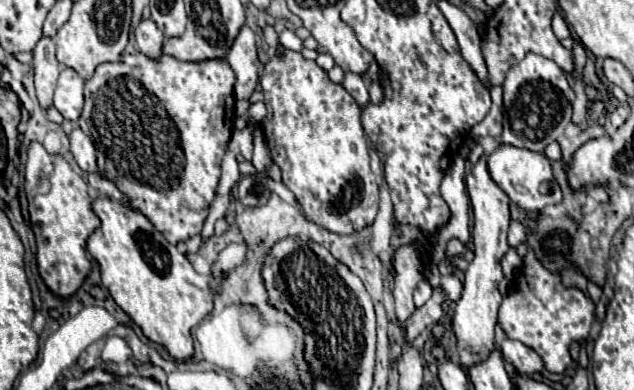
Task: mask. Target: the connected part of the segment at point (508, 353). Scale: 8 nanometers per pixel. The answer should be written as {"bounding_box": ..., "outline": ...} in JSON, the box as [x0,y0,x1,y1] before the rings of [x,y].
{"bounding_box":[495,328,543,374],"outline":[[[497,328],[495,342],[497,342],[503,358],[507,362],[511,362],[517,372],[521,372],[521,374],[535,374],[535,372],[543,370],[541,356],[535,350],[531,350],[529,346],[521,344],[521,342],[505,338],[505,334],[501,334],[501,328]]]}

